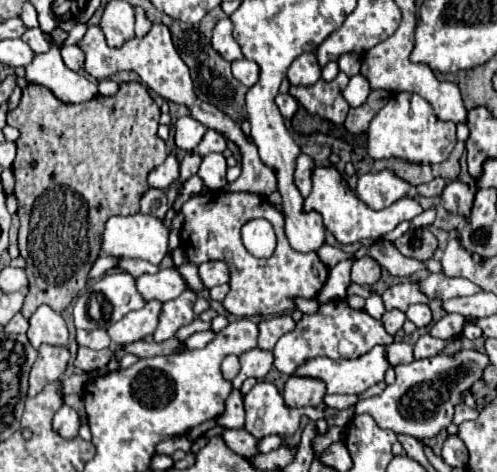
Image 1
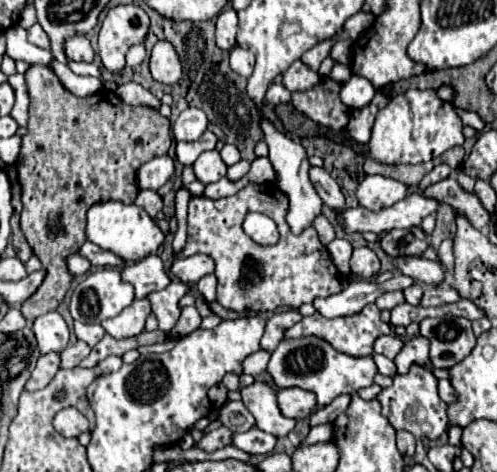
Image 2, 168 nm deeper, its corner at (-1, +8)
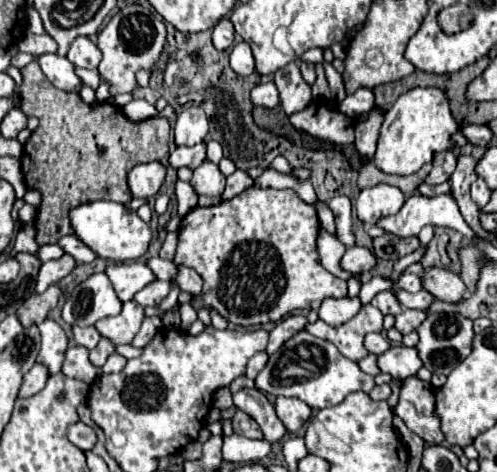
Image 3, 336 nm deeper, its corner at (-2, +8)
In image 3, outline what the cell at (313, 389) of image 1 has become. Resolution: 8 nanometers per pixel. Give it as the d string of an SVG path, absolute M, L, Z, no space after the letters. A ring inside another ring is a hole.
M285 396L277 398L275 412L289 432L299 432L303 424L311 418L311 408L307 408L307 404L303 404L301 400L285 398Z

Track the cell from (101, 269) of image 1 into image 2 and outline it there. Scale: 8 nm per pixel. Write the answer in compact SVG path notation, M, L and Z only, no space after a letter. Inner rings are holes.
M80 254L68 256L68 270L70 270L74 276L84 276L90 268L92 268L92 262L86 260L84 256L80 256Z

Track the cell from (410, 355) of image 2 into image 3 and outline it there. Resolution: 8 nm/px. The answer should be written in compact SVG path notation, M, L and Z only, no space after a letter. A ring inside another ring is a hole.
M395 346L377 356L377 366L381 372L393 376L395 380L403 380L403 378L415 376L423 364L421 364L415 348Z

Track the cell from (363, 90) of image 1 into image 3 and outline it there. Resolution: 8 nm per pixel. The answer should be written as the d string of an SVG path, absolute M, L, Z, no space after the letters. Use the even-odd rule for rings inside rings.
M359 88L357 92L353 92L351 96L347 96L337 108L339 112L343 112L349 118L357 118L361 114L367 114L373 110L373 92L369 88Z

